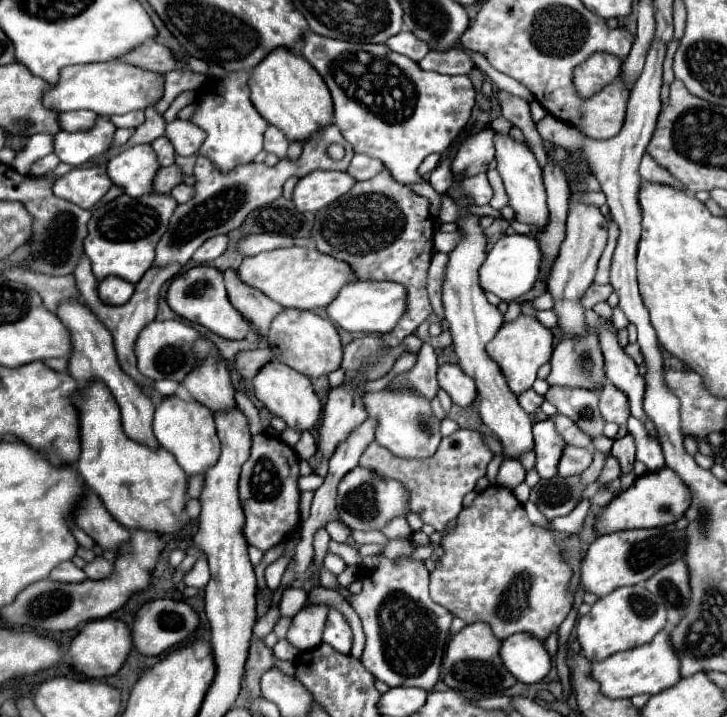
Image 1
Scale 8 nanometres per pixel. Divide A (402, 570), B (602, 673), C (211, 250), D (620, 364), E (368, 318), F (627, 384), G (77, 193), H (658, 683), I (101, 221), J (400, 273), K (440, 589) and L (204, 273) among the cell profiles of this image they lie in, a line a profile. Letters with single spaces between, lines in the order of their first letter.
A
B H
C
D F
E
G
I
J
K
L

